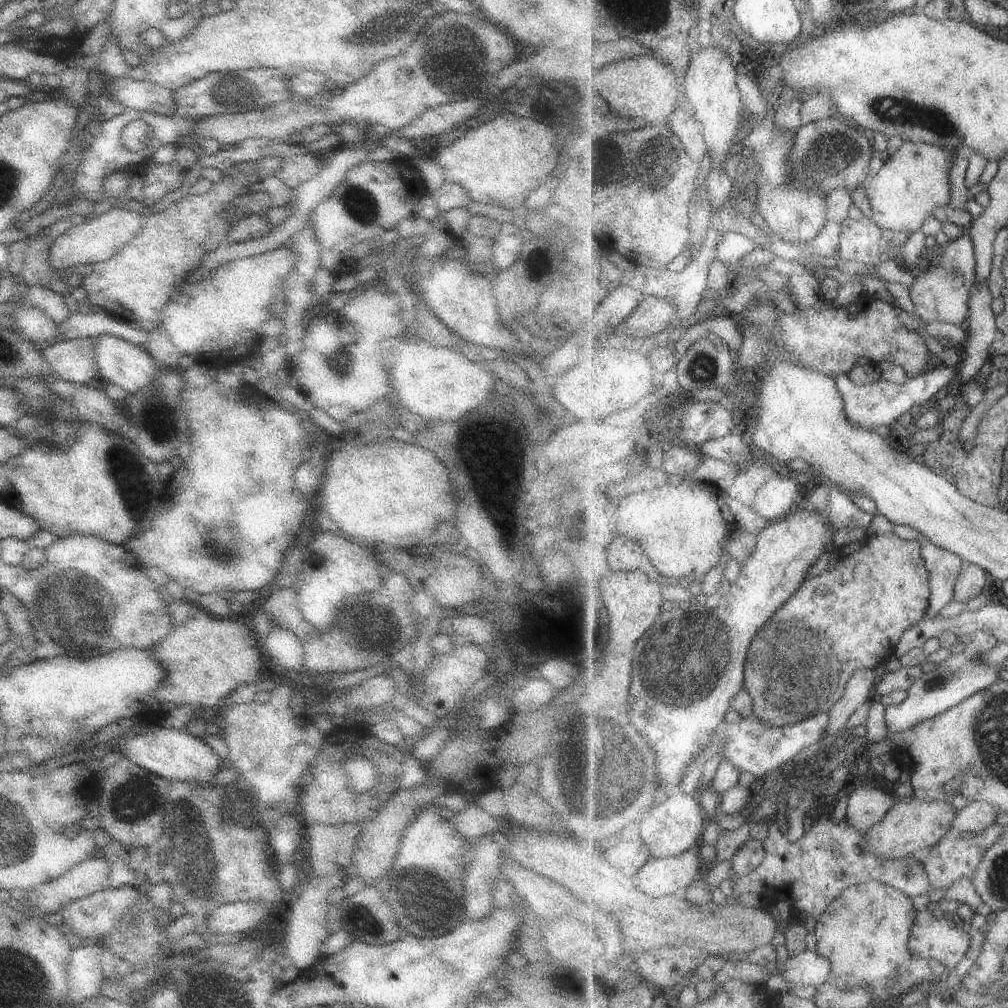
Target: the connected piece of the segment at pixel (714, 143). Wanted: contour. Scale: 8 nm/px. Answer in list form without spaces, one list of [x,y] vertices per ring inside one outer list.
[[[711,43],[708,48],[696,49],[690,62],[690,70],[682,83],[687,103],[696,118],[702,122],[713,164],[727,160],[730,150],[735,148],[738,128],[742,124],[743,94],[737,82],[739,74],[740,69],[732,58],[718,44]]]

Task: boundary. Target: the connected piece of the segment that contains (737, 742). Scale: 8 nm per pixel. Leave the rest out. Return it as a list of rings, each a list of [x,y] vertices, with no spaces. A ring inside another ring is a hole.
[[[830,711],[787,726],[770,726],[768,722],[764,722],[764,720],[760,720],[760,718],[756,718],[753,715],[748,717],[742,716],[736,722],[724,722],[724,726],[718,726],[716,732],[714,732],[716,734],[716,742],[712,740],[700,754],[694,756],[694,760],[686,768],[684,778],[682,778],[682,790],[686,794],[692,794],[694,790],[698,790],[701,774],[706,764],[712,758],[716,758],[716,756],[722,756],[723,760],[730,760],[742,772],[750,772],[758,779],[765,778],[770,772],[774,772],[781,766],[788,764],[790,760],[794,761],[794,758],[800,752],[804,752],[812,744],[824,740],[826,734],[828,734],[828,728],[830,728]]]

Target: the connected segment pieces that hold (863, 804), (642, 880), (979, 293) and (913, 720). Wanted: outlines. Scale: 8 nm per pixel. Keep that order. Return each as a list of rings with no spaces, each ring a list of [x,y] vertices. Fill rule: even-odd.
[[[866,784],[858,787],[849,798],[847,819],[862,832],[869,832],[896,807],[894,794],[879,786]]]
[[[701,842],[681,854],[668,857],[654,856],[650,864],[636,876],[636,884],[642,892],[652,896],[678,894],[681,889],[704,876]]]
[[[990,282],[984,286],[974,288],[974,300],[970,302],[972,306],[972,316],[968,321],[966,358],[958,366],[959,378],[968,383],[978,378],[982,368],[992,364],[992,344],[1001,338],[997,326],[997,315],[993,310],[994,296],[990,287]]]
[[[978,630],[964,639],[962,646],[955,650],[952,656],[937,664],[936,668],[926,672],[912,688],[909,695],[901,704],[887,707],[886,725],[891,732],[906,732],[920,722],[936,718],[940,714],[959,706],[964,700],[971,698],[982,690],[990,689],[1000,679],[1000,669],[1006,670],[1001,664],[988,664],[982,660],[982,656],[988,656],[992,649],[1001,644],[1000,638],[992,632]]]

